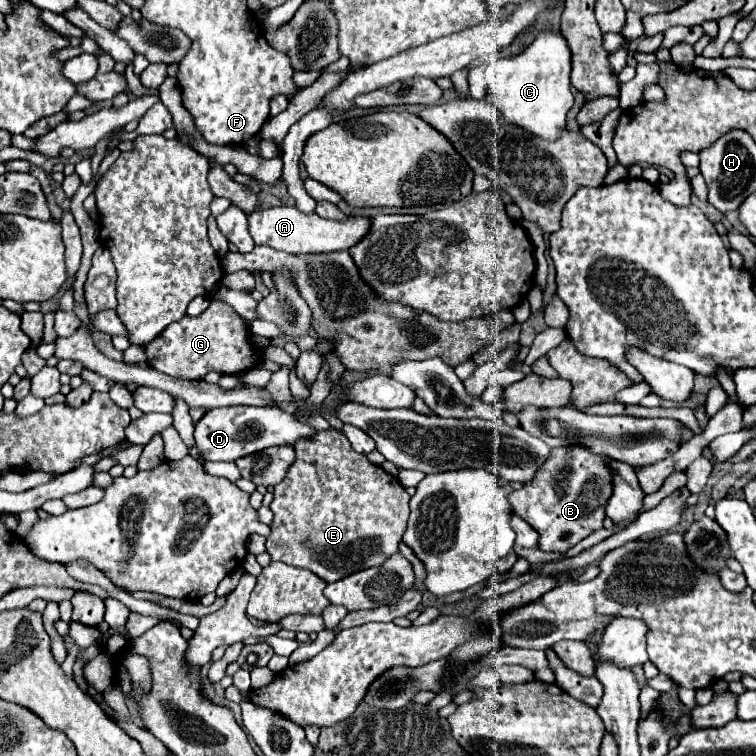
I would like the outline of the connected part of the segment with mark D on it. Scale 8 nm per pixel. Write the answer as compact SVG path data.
M220 407L210 409L194 425L194 439L200 455L206 461L236 461L250 453L262 451L272 445L294 445L300 437L312 435L314 429L296 421L280 407Z

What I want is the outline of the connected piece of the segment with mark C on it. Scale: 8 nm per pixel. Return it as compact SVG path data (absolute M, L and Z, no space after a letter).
M542 31L520 55L516 57L500 57L496 63L486 67L484 73L484 99L494 105L508 123L518 125L520 129L544 137L546 141L554 141L566 129L566 113L572 107L574 99L570 93L570 49L560 33Z

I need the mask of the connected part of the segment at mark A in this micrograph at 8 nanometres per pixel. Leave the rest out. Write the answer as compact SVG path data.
M270 207L262 211L254 211L248 215L248 229L256 245L268 245L284 253L328 253L350 249L356 245L368 231L366 217L350 217L344 223L322 219L318 215L304 215L296 207Z

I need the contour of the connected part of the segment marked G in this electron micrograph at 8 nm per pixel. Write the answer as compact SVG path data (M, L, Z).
M212 301L210 307L198 315L184 315L180 321L174 321L156 337L144 345L148 363L166 375L182 377L182 379L204 379L204 375L212 369L222 371L226 375L242 373L252 369L260 361L260 349L256 349L250 341L250 331L242 323L240 315L222 301Z

